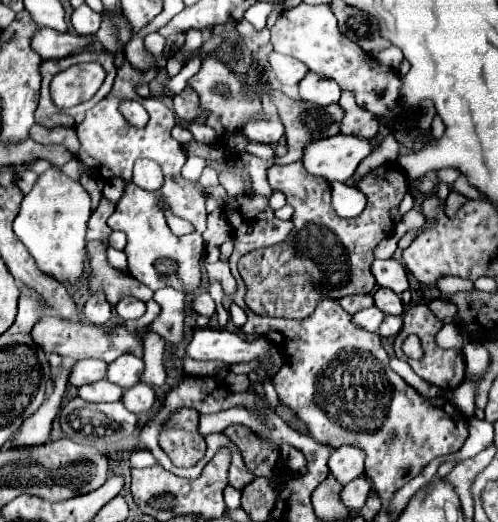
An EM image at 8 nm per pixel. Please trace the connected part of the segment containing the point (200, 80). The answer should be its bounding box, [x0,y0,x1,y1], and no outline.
[188,59,264,139]

